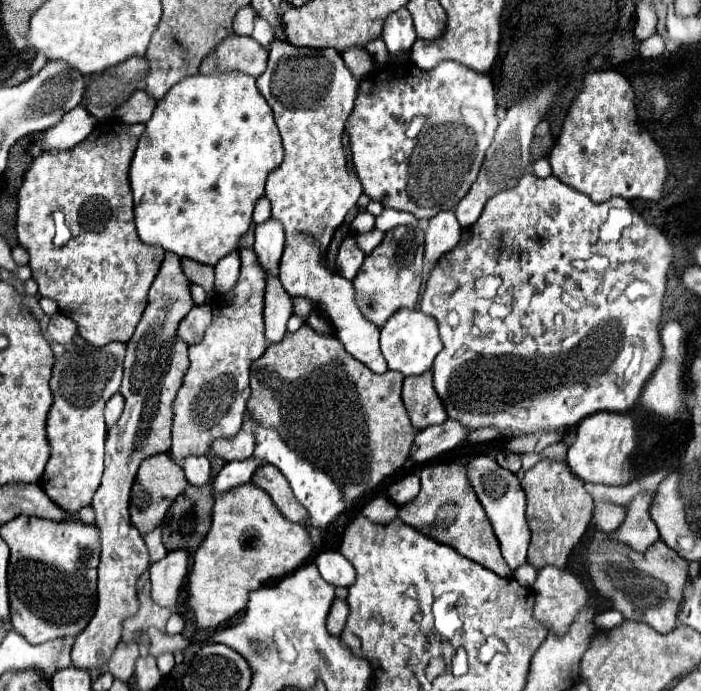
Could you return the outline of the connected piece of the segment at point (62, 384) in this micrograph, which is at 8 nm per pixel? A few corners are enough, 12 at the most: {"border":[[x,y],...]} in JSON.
{"border":[[122,342],[52,366],[40,486],[72,516],[100,486]]}

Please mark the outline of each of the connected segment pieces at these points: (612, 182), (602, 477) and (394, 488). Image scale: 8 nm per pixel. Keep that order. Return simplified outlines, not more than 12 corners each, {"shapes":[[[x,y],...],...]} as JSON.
{"shapes":[[[625,76],[584,78],[548,154],[592,202],[658,200],[660,146]],[[596,412],[568,448],[572,472],[624,486],[636,476],[636,424]],[[408,474],[388,488],[394,504],[414,500],[420,492],[420,478]]]}

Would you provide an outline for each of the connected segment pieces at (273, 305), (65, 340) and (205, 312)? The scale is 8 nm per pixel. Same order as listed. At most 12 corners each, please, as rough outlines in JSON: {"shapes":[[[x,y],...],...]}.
{"shapes":[[[280,280],[266,284],[266,338],[282,342],[292,298]],[[60,312],[50,316],[46,330],[52,340],[70,346],[76,324]],[[208,304],[194,306],[182,320],[178,336],[186,344],[202,340],[212,322]]]}

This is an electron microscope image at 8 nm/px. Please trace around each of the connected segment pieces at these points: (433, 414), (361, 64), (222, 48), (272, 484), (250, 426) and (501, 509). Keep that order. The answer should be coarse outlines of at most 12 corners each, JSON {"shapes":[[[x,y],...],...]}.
{"shapes":[[[430,370],[404,380],[402,400],[416,430],[448,418]],[[346,48],[342,58],[354,76],[372,70],[374,60],[364,48]],[[252,36],[222,40],[200,72],[242,70],[258,78],[268,50]],[[266,464],[254,484],[266,490],[290,522],[304,522],[306,508],[296,500],[284,474]],[[246,414],[234,438],[214,440],[210,452],[226,462],[250,458],[258,422]],[[490,456],[468,480],[510,570],[526,564],[530,530],[520,480]]]}

